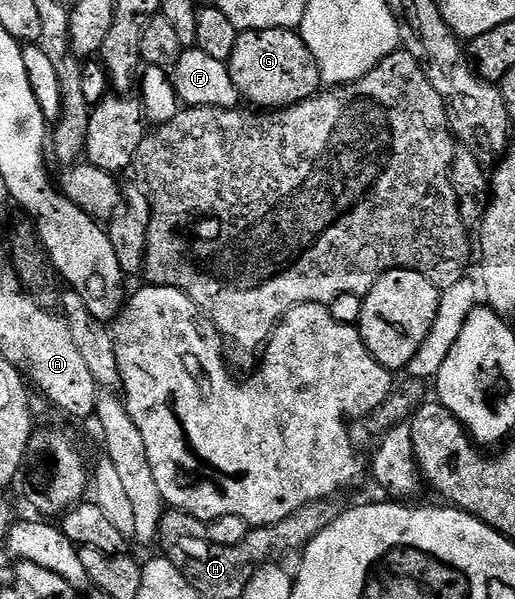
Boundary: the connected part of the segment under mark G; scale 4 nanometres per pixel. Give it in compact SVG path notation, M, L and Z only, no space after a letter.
M289 28L240 33L227 65L240 97L261 110L282 110L312 100L324 87L317 58L309 54L298 31Z

